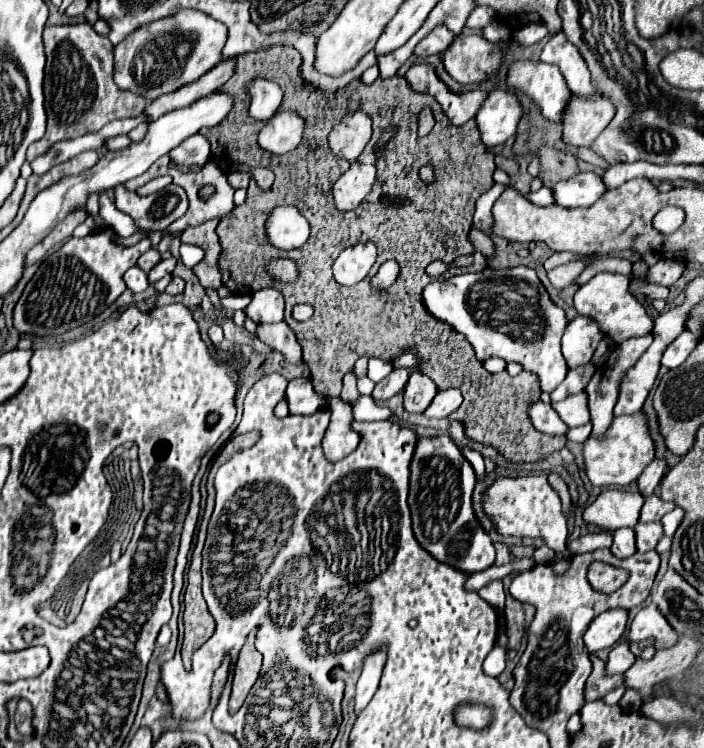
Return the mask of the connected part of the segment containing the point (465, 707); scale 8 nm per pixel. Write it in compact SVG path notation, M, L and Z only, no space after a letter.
M461 703L457 709L455 709L455 721L457 725L461 727L471 727L471 729L477 729L481 731L483 727L489 727L491 725L491 709L485 707L485 705L475 705L475 703Z

